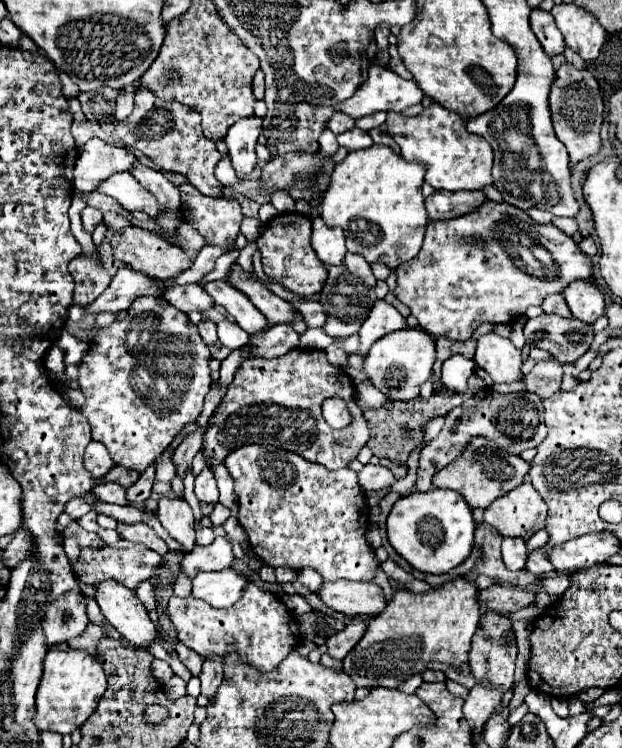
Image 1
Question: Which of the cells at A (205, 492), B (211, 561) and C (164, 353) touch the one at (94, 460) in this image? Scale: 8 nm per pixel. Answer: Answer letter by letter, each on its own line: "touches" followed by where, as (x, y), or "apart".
A: apart
B: apart
C: touches (106, 449)

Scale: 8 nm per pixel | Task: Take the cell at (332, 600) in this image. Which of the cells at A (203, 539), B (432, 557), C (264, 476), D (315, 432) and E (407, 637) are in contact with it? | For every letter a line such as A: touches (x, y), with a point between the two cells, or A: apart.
A: apart
B: apart
C: touches (348, 579)
D: apart
E: touches (378, 613)

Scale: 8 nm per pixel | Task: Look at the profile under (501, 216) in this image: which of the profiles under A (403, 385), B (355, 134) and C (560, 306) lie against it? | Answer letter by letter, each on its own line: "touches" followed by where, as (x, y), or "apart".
A: touches (427, 332)
B: apart
C: touches (548, 295)

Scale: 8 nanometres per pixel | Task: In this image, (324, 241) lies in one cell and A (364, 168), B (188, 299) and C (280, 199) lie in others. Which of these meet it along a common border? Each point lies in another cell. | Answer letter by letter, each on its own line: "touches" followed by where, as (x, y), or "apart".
A: touches (335, 227)
B: apart
C: apart

